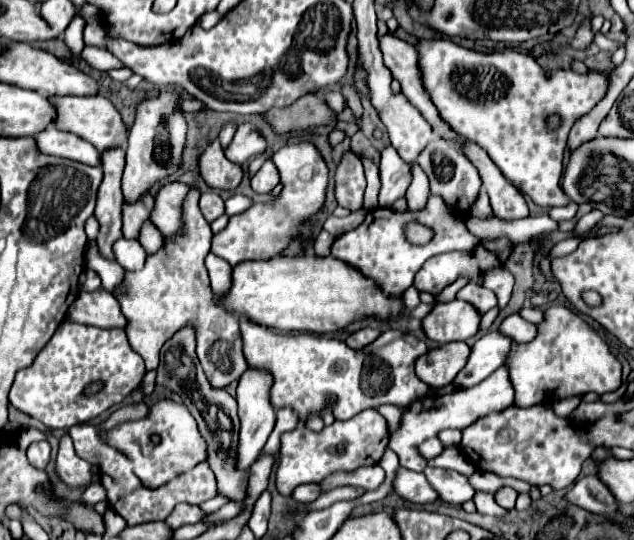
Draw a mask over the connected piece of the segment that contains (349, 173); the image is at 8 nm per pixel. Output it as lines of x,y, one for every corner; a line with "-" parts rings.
345,153
337,167
335,195
337,203
349,211
359,211
363,207
365,175
361,161
353,153

